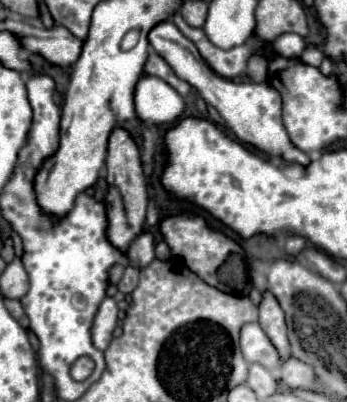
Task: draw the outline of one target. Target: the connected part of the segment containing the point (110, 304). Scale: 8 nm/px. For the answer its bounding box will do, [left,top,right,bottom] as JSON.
[91,298,117,350]

